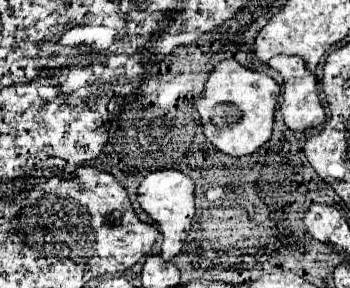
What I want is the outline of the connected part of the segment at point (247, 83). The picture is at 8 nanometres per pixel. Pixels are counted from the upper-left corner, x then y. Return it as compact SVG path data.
M228 58L214 66L202 94L194 100L194 108L200 114L202 132L212 146L228 156L248 156L270 138L278 96L280 86L274 78L248 70L234 58Z

